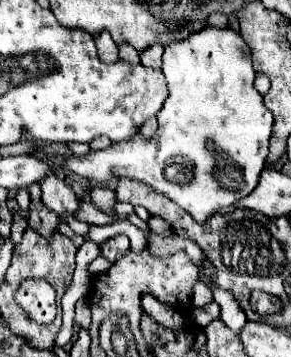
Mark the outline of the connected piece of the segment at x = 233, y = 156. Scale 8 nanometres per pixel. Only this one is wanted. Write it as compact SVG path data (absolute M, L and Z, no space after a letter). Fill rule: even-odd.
M203 27L191 33L187 39L171 41L165 45L163 65L161 65L169 97L163 103L163 109L157 113L157 133L147 141L141 135L129 143L111 145L103 151L89 151L83 157L69 157L67 161L59 159L59 165L87 177L93 183L103 183L115 175L131 177L143 183L149 183L155 191L167 195L179 207L183 207L197 223L205 223L209 217L219 213L225 207L235 205L241 197L249 195L259 181L259 173L267 163L269 135L273 127L273 113L265 107L263 95L255 89L255 69L251 63L251 49L243 41L239 31L231 27Z

